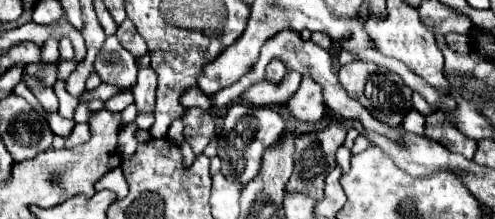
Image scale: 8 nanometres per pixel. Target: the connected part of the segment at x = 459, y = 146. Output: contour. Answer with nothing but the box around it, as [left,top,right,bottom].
[426,118,478,160]

